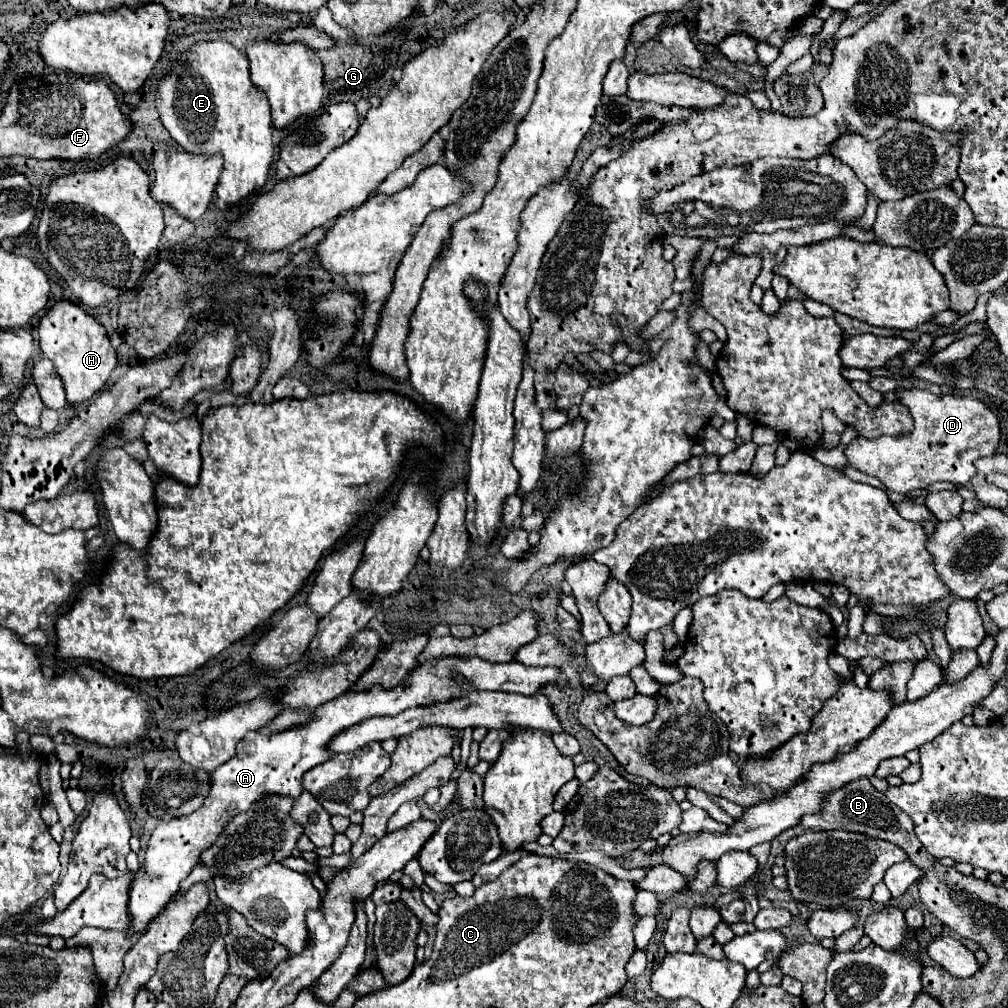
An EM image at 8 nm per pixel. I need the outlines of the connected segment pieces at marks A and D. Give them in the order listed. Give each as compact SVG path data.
M441 656L417 666L409 674L409 680L395 688L383 688L381 684L375 684L367 690L347 690L339 698L333 698L317 708L305 708L305 712L309 714L309 722L305 724L295 724L291 728L271 734L247 732L247 736L243 736L243 740L237 744L235 756L211 774L209 794L203 800L203 806L187 816L161 820L151 834L145 862L141 864L141 870L137 872L129 892L129 912L133 918L133 926L129 932L143 930L147 922L157 916L157 912L179 890L181 880L187 878L189 872L197 866L199 852L209 848L217 840L223 824L231 816L247 810L263 794L289 794L297 798L303 792L303 774L333 756L329 746L333 738L343 730L375 716L397 716L399 712L413 706L453 700L461 696L461 684L467 684L475 692L499 690L533 696L543 686L547 686L549 682L557 682L559 678L561 670L555 666L525 666L517 660L511 660L507 664L493 664L477 656Z
M901 390L899 402L903 402L913 420L915 428L905 438L881 436L877 440L855 438L845 456L849 466L877 476L887 490L911 492L917 488L927 488L933 482L953 482L965 484L975 476L973 460L981 456L991 456L999 444L999 420L997 416L975 398L961 396L935 396L925 390Z

